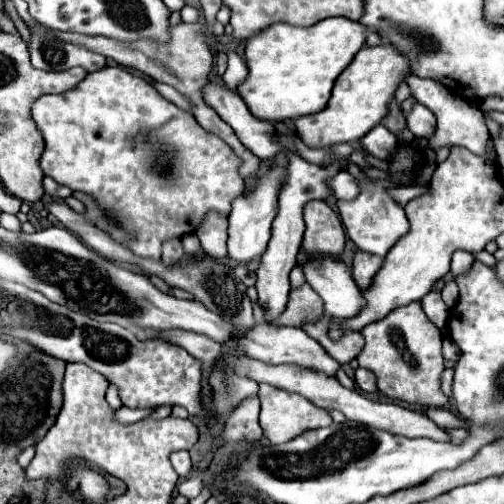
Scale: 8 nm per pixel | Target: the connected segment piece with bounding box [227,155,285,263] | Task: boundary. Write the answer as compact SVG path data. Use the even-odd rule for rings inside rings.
M277 157L277 165L265 173L257 181L257 187L253 193L239 197L233 201L233 211L229 213L229 239L227 239L227 255L229 259L237 263L249 263L251 259L257 259L263 249L267 247L267 241L271 239L271 221L277 213L277 197L281 181L285 177L285 157Z

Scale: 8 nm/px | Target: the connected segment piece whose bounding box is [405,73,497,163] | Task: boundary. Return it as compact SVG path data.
M407 73L405 83L413 89L415 99L421 105L429 107L437 117L435 137L431 137L431 141L429 141L431 147L461 145L475 155L489 155L487 159L491 163L497 163L497 155L491 153L491 149L489 149L489 129L487 129L483 111L479 109L479 105L475 101L461 101L461 97L455 97L449 89L443 89L443 85L437 85L435 81L427 81L427 79L421 79L421 77L415 77L413 73Z

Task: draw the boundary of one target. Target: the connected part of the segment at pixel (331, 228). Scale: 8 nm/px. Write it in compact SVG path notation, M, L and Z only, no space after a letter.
M325 201L305 205L305 237L303 249L309 255L339 255L345 245L343 225L339 215Z

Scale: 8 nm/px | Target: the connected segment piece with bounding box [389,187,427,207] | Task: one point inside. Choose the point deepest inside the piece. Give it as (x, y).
(402, 195)

